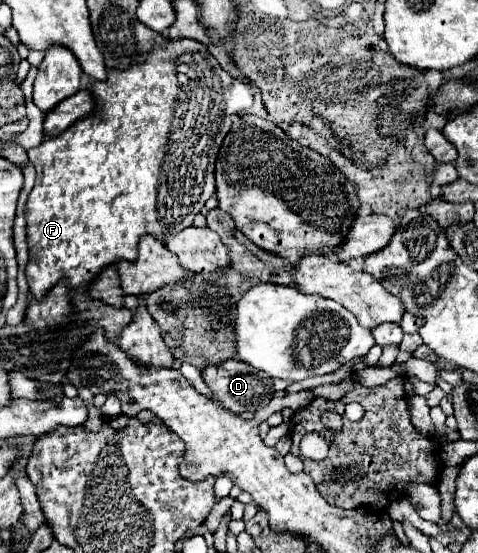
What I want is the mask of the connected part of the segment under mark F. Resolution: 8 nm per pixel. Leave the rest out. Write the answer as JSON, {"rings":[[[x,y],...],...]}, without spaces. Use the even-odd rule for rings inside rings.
{"rings":[[[169,40],[167,44],[155,46],[151,54],[147,56],[145,64],[131,66],[129,70],[109,70],[109,76],[105,82],[95,82],[91,80],[89,86],[91,94],[95,94],[95,114],[75,122],[71,128],[67,128],[63,134],[57,138],[45,140],[41,146],[29,150],[29,160],[33,162],[37,170],[37,182],[35,188],[31,190],[25,206],[25,218],[27,218],[27,244],[29,244],[29,262],[25,268],[25,276],[29,282],[29,290],[35,300],[45,298],[45,294],[61,280],[67,278],[69,288],[87,288],[103,268],[117,264],[121,260],[131,260],[135,262],[137,258],[137,244],[141,236],[155,236],[161,244],[167,240],[167,236],[177,234],[177,230],[187,228],[193,224],[195,216],[203,210],[205,202],[215,194],[215,158],[219,154],[219,146],[223,144],[223,138],[231,130],[231,116],[239,114],[245,108],[251,108],[253,104],[253,92],[251,88],[243,82],[227,74],[219,62],[207,52],[207,48],[195,40]]]}

